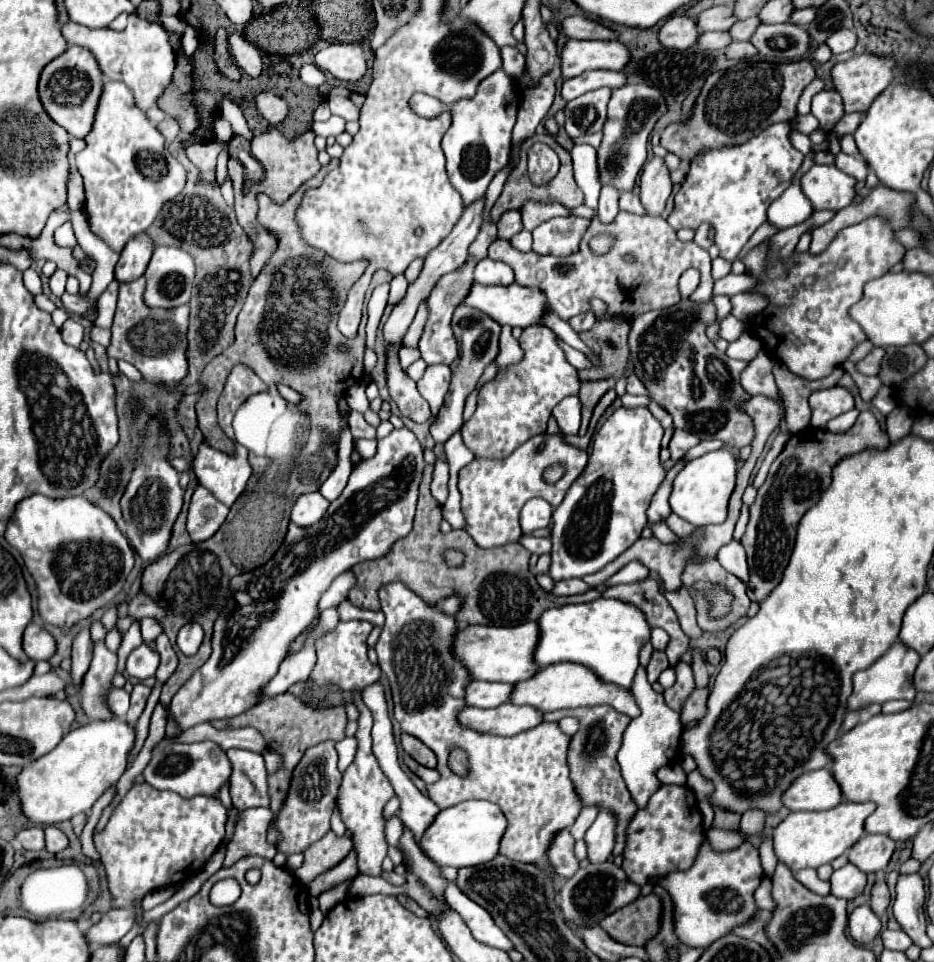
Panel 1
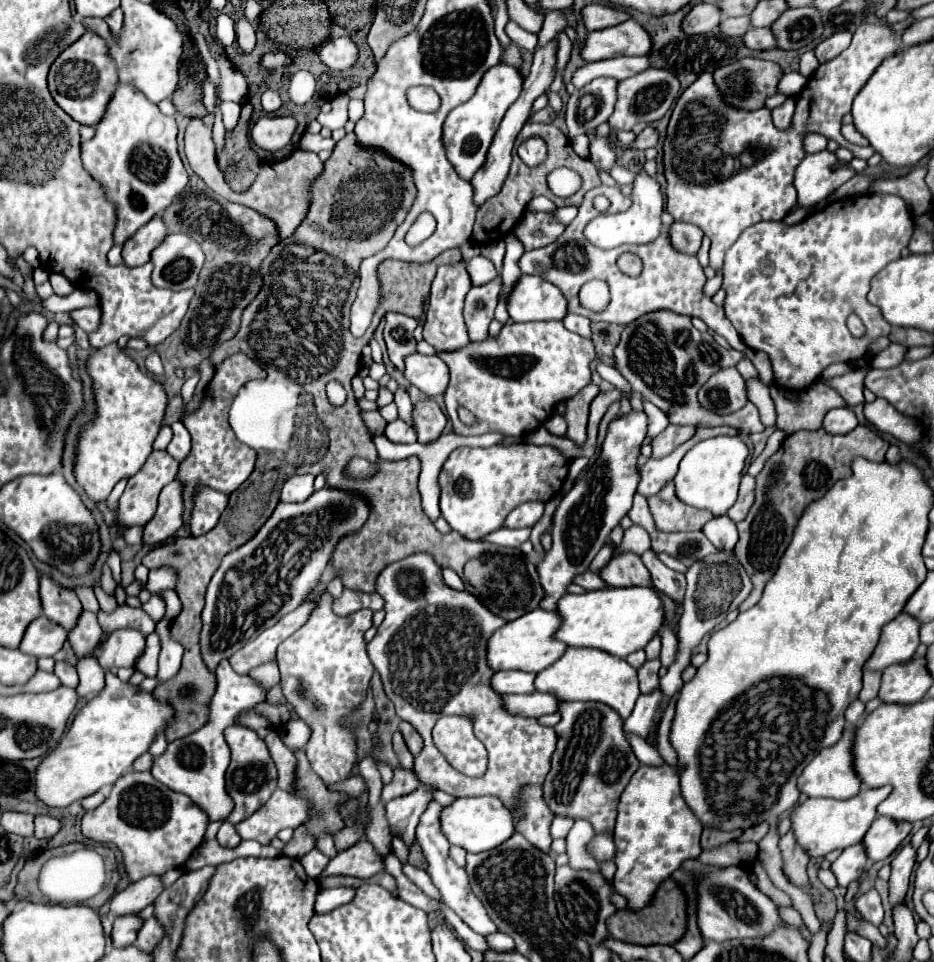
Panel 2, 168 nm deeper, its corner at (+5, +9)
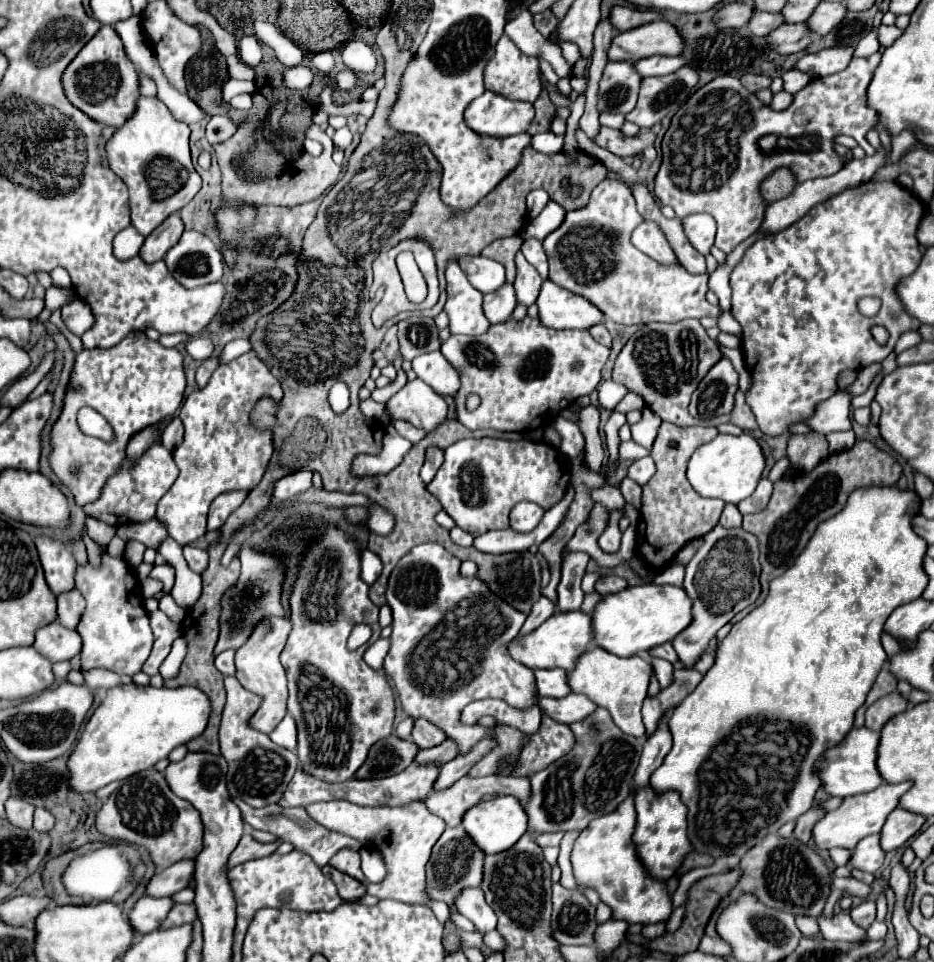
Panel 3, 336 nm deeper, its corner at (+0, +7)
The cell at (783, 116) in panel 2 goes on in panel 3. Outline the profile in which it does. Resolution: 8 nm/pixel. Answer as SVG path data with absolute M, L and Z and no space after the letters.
M779 91L779 93L775 93L773 99L771 99L771 109L783 111L783 109L787 109L787 107L791 105L791 101L793 101L793 95L791 95L791 93Z

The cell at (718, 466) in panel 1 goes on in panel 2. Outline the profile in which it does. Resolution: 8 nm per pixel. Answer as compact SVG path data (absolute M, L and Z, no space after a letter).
M712 437L696 443L680 461L680 469L674 477L676 497L684 505L696 509L708 509L714 515L724 515L736 501L746 457L748 457L748 447L740 437Z

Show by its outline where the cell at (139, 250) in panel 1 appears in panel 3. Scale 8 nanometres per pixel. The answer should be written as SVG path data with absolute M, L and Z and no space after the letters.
M179 213L169 215L169 219L165 219L165 223L161 223L143 243L139 257L147 263L155 263L161 261L165 257L165 253L179 241L183 233L183 221L179 217Z

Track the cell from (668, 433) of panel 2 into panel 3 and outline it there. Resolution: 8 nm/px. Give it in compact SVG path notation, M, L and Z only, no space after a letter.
M665 421L659 425L659 433L651 447L651 457L657 471L643 487L641 517L637 523L637 555L641 555L649 569L663 569L673 561L679 549L683 549L689 541L703 537L719 523L725 503L721 503L721 499L705 499L697 495L685 477L687 461L693 451L699 445L711 441L715 435L715 427L679 427Z

